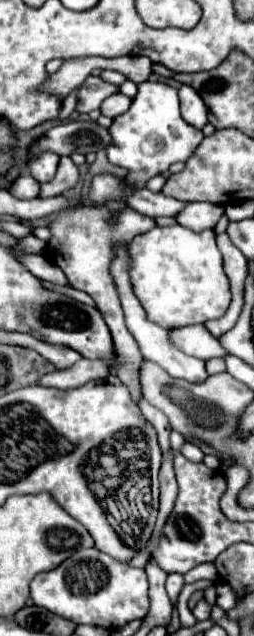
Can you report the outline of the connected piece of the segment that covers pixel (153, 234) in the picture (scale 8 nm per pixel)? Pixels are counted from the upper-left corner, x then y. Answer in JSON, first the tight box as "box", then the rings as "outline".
{"box":[130,226,230,328],"outline":[[[168,226],[168,228],[152,228],[140,236],[136,236],[130,242],[130,254],[132,254],[132,270],[130,280],[134,294],[138,296],[140,304],[144,306],[148,320],[164,326],[164,328],[176,328],[176,326],[190,326],[190,324],[202,324],[206,320],[222,318],[230,306],[230,286],[228,278],[222,270],[222,254],[216,246],[216,236],[212,230],[204,232],[192,232],[184,226]]]}

